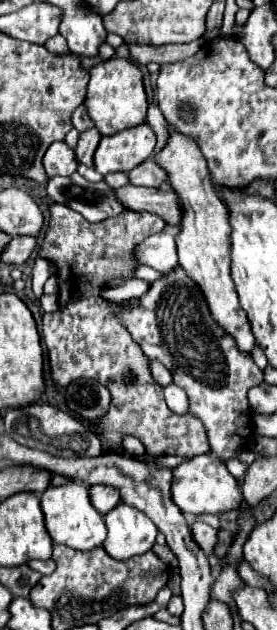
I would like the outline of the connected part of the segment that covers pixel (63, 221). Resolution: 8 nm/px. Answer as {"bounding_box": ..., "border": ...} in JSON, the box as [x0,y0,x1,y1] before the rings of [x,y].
{"bounding_box":[37,202,211,460],"border":[[[55,202],[49,204],[49,214],[51,214],[51,218],[49,218],[49,226],[47,226],[47,230],[45,230],[45,238],[43,238],[43,242],[41,242],[37,254],[39,254],[41,258],[53,262],[55,268],[57,268],[55,276],[57,276],[57,286],[59,286],[59,310],[53,312],[53,314],[45,314],[45,316],[43,316],[43,340],[45,340],[47,356],[49,356],[51,380],[55,382],[57,392],[65,396],[65,392],[67,392],[67,384],[71,384],[71,380],[79,380],[79,378],[93,378],[93,380],[99,380],[101,384],[105,384],[105,388],[111,392],[111,408],[107,410],[107,416],[103,416],[103,420],[83,420],[83,418],[79,418],[83,424],[87,424],[87,426],[89,426],[89,428],[91,428],[91,430],[103,440],[103,452],[105,452],[105,454],[107,454],[107,452],[119,452],[123,436],[135,436],[135,438],[139,438],[139,440],[143,442],[147,454],[153,456],[153,458],[173,454],[173,456],[181,456],[181,458],[189,460],[189,458],[195,458],[195,456],[199,456],[199,454],[207,454],[211,448],[209,448],[209,444],[207,444],[207,430],[203,428],[203,422],[199,422],[199,418],[195,418],[195,416],[191,416],[191,414],[183,414],[183,416],[179,416],[179,414],[175,414],[175,412],[171,412],[171,410],[167,408],[167,404],[165,404],[165,396],[163,396],[163,386],[159,386],[159,384],[153,380],[153,376],[151,376],[151,370],[149,370],[151,360],[145,356],[145,352],[139,348],[139,344],[133,342],[133,338],[131,338],[131,334],[127,332],[127,328],[123,328],[123,324],[119,324],[119,312],[121,312],[123,308],[127,308],[127,306],[117,304],[117,302],[109,302],[109,300],[105,300],[105,298],[101,296],[103,290],[105,290],[113,280],[119,280],[119,278],[125,280],[125,282],[127,282],[127,280],[133,280],[133,270],[139,266],[137,256],[135,256],[135,248],[137,248],[145,238],[149,238],[149,236],[161,232],[161,230],[165,228],[165,222],[163,222],[159,216],[149,214],[149,212],[133,212],[133,210],[125,210],[123,214],[119,214],[119,216],[115,216],[115,218],[107,218],[107,220],[103,220],[103,222],[91,224],[91,222],[87,222],[79,212],[75,212],[75,210],[67,208],[67,206],[63,206],[63,204],[55,204]]]}

